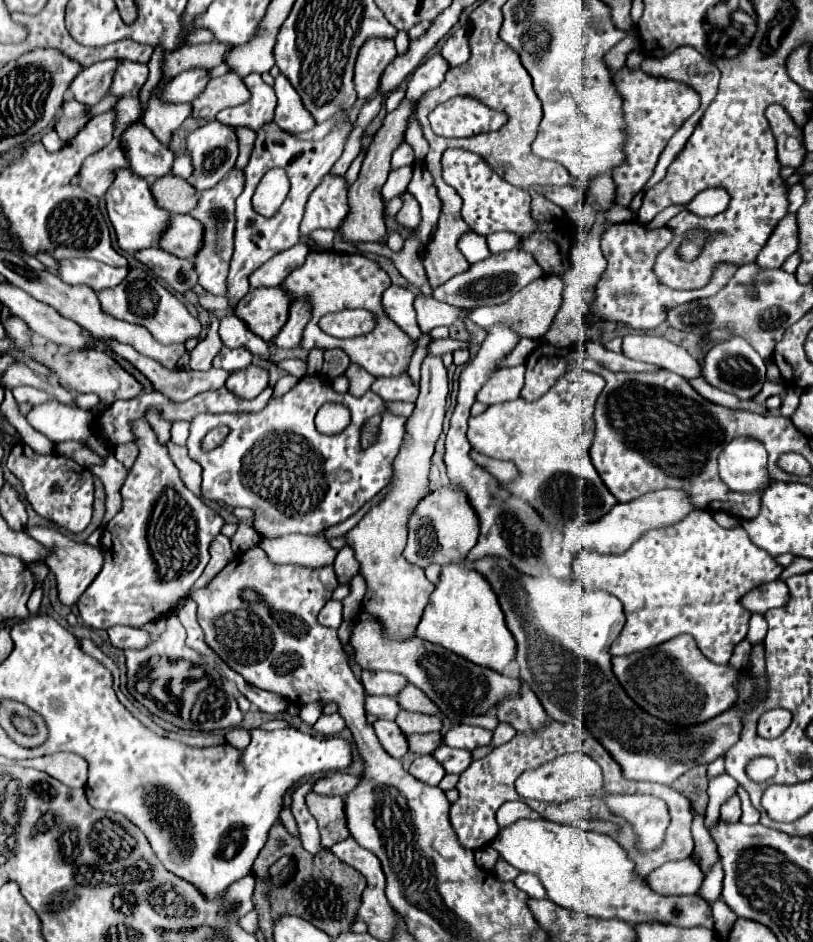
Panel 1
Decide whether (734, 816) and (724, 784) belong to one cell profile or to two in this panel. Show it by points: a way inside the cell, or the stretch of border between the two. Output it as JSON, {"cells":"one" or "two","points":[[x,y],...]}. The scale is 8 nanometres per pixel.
{"cells":"two","points":[[719,821],[720,806],[726,800],[729,800],[731,797],[737,795]]}

